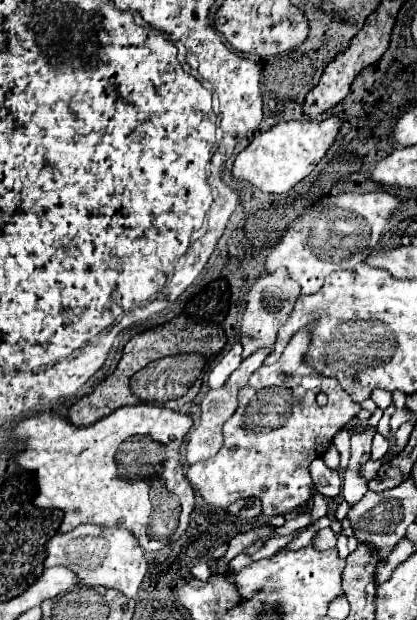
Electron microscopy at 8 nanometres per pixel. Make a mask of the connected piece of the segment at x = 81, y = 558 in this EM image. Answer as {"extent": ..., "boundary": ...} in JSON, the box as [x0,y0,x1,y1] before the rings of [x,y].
{"extent":[45,524,147,598],"boundary":[[[83,524],[67,534],[55,534],[47,542],[45,550],[45,568],[61,564],[79,578],[79,586],[115,588],[121,590],[127,598],[137,594],[139,584],[147,572],[147,560],[143,558],[141,546],[125,528],[99,528],[93,524]]]}

